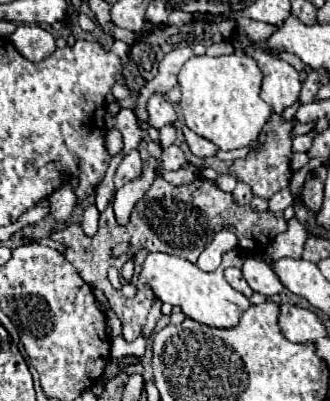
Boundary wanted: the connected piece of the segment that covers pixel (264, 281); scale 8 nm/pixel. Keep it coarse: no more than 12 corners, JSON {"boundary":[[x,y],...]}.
{"boundary":[[245,259],[241,271],[255,293],[275,297],[283,283],[263,259]]}

